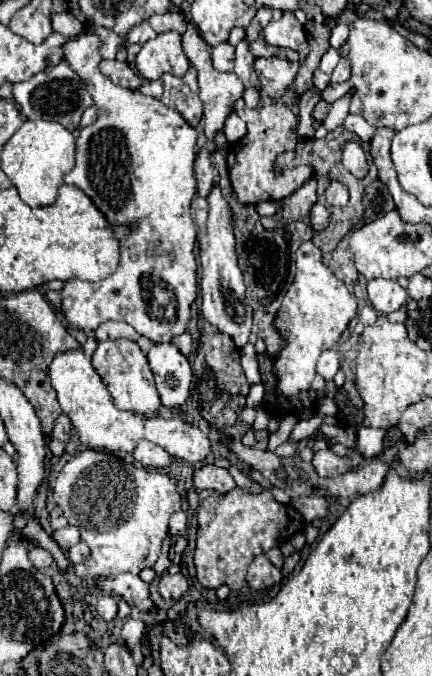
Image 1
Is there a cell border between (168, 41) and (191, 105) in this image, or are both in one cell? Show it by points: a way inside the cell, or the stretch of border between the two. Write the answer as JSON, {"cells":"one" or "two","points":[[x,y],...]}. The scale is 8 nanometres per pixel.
{"cells":"two","points":[[144,81],[158,80],[165,73],[171,73],[177,77],[183,77],[189,71],[190,65]]}

